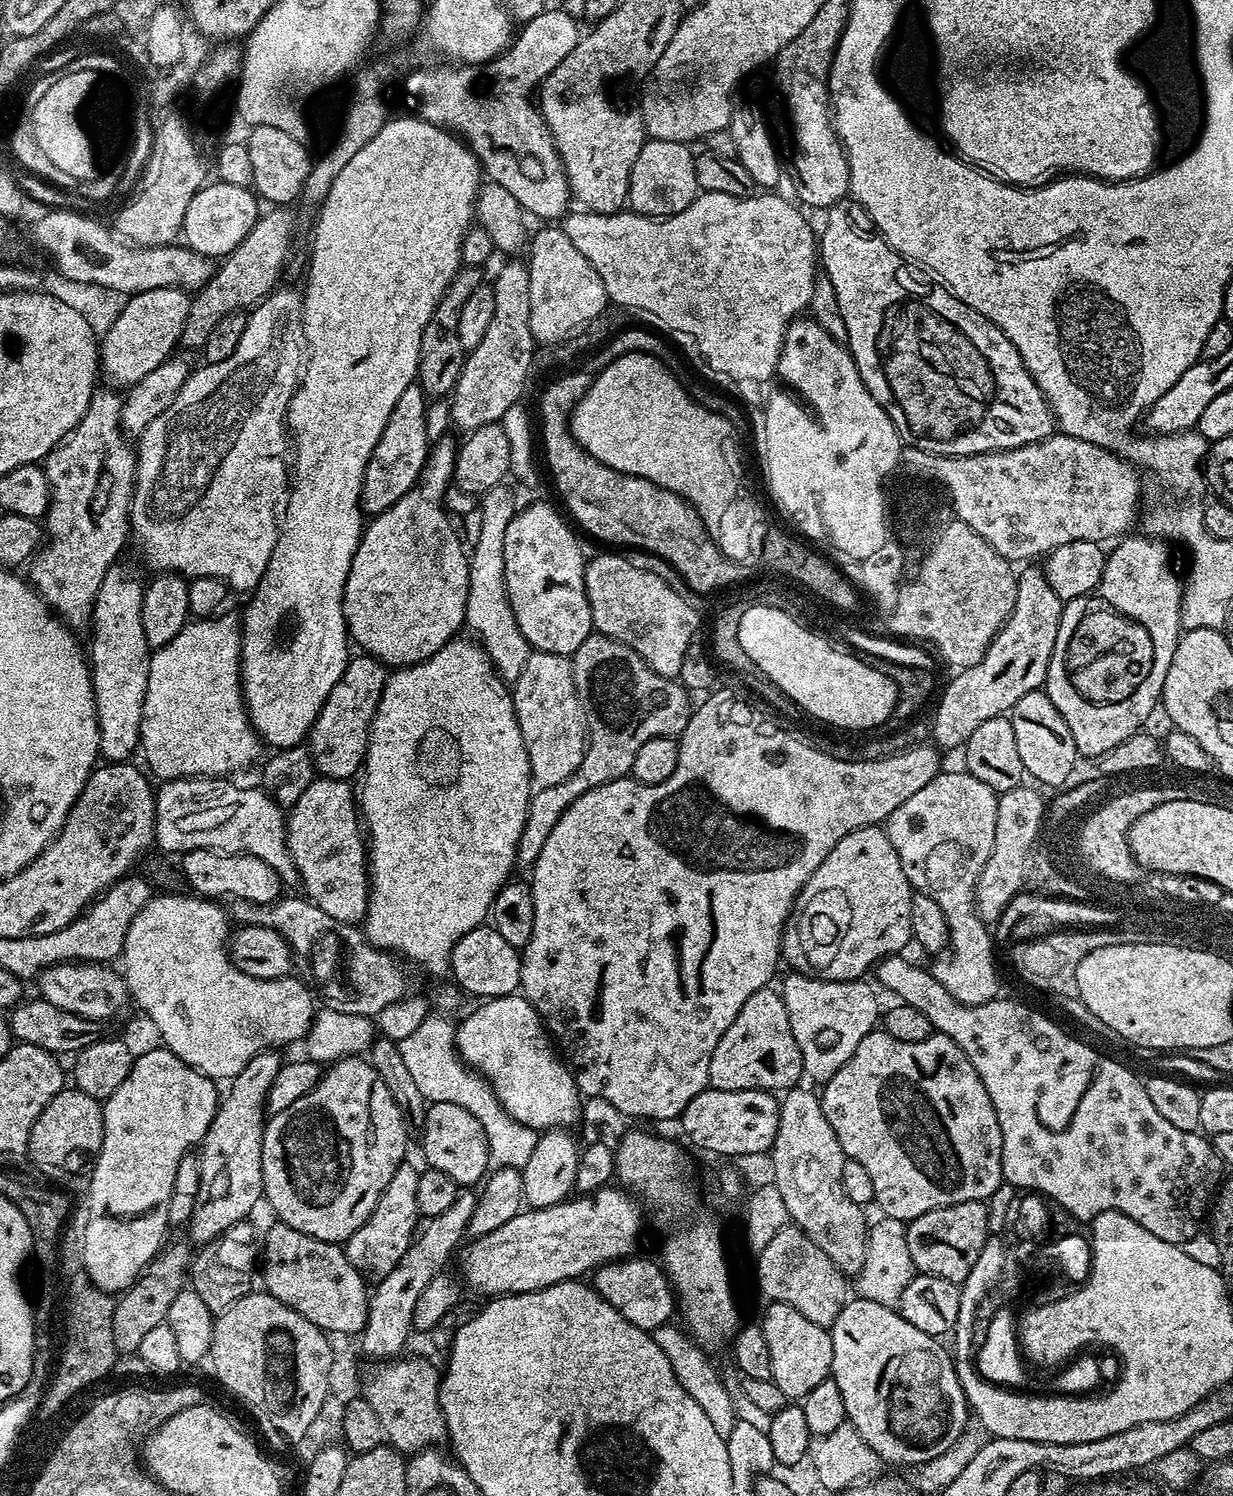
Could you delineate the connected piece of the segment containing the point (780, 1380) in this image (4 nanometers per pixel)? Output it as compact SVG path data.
M767 1305L762 1327L766 1334L766 1346L770 1346L770 1370L772 1381L786 1398L802 1398L818 1386L818 1382L829 1379L832 1371L832 1334L829 1329L810 1322L810 1318L798 1314L794 1306Z

